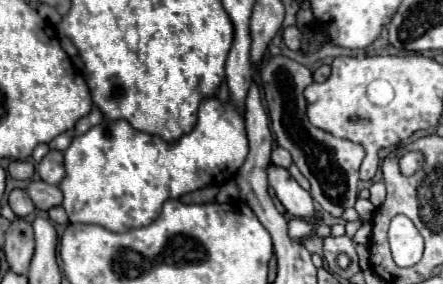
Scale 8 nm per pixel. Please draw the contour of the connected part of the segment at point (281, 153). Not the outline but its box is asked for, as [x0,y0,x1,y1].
[271,148,293,168]

